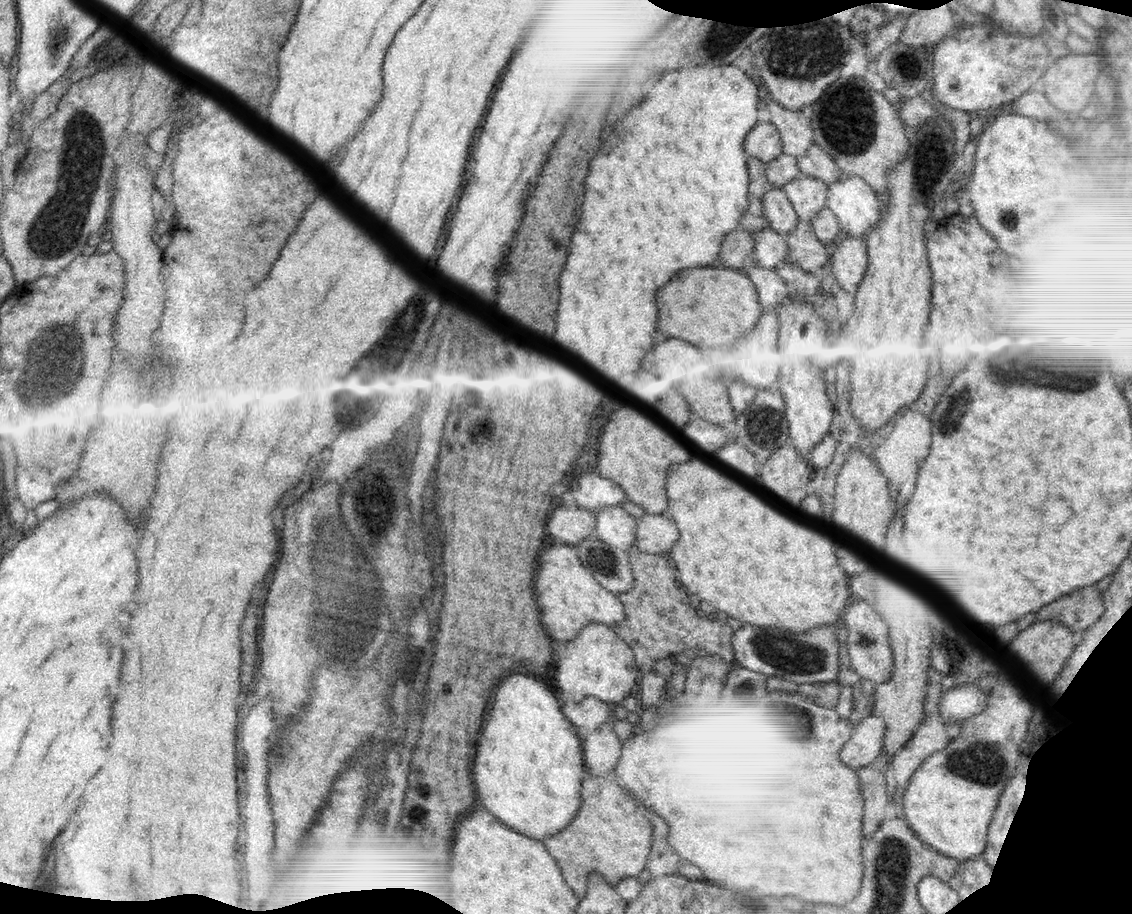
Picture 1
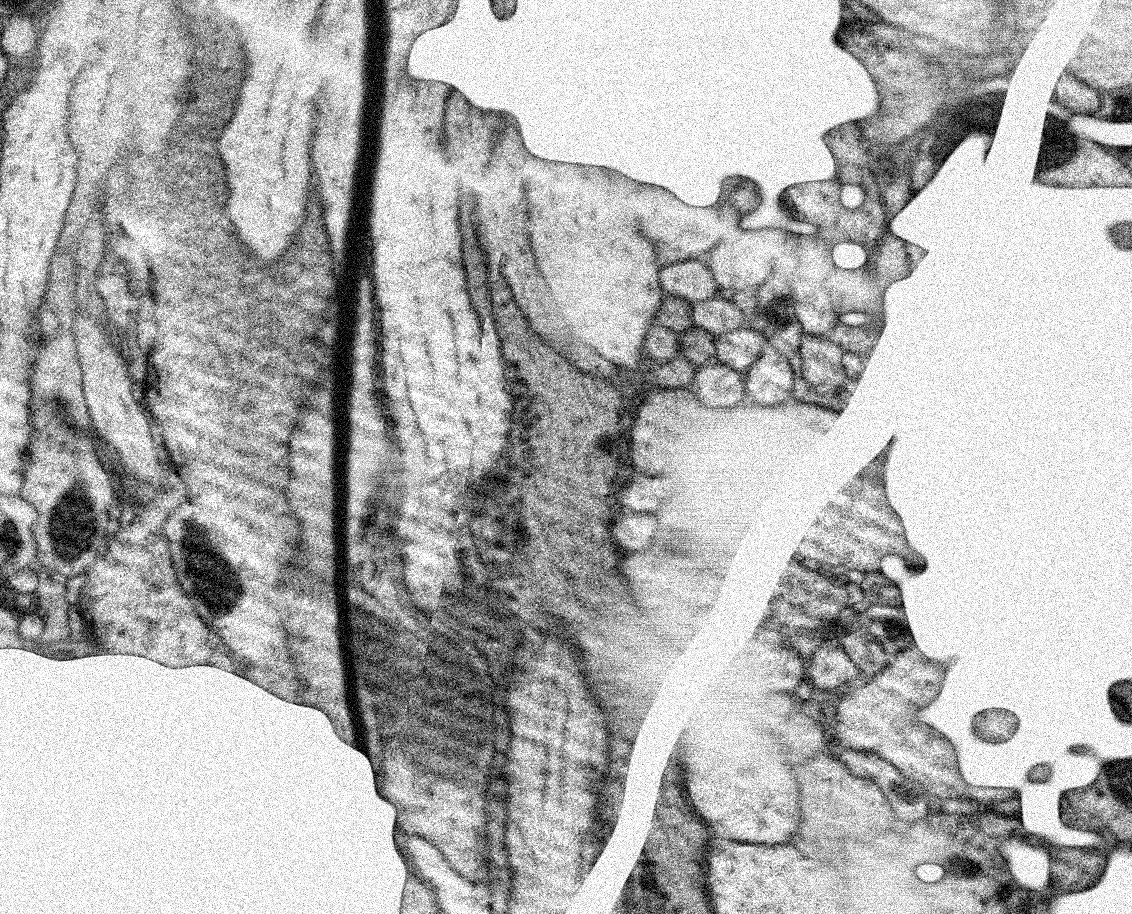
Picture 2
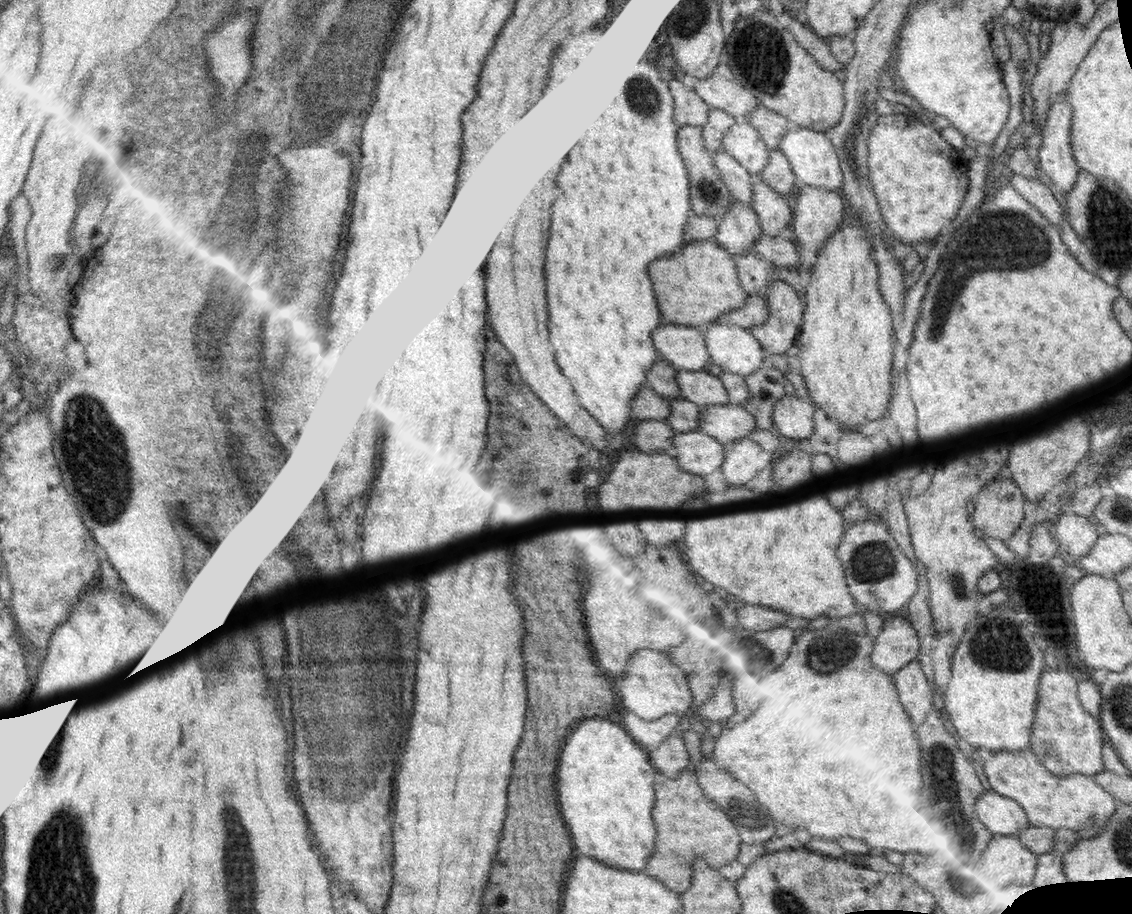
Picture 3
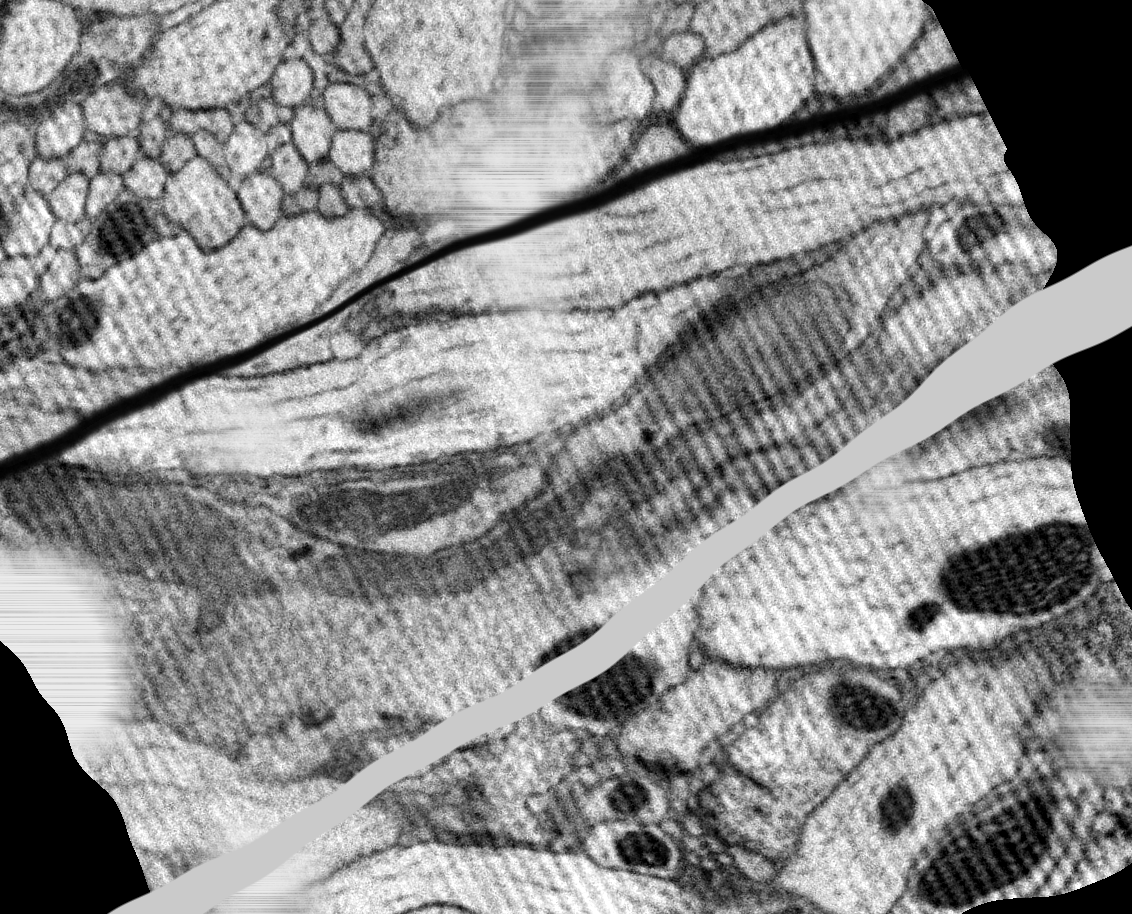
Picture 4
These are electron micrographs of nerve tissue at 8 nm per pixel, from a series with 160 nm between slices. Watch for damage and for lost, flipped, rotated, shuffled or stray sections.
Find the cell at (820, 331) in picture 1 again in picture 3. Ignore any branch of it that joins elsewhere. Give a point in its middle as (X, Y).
(787, 308)

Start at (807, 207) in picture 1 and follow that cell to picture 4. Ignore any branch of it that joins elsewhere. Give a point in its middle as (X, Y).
(66, 199)

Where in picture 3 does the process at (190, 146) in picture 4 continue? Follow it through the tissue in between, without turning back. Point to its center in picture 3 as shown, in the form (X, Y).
(757, 276)

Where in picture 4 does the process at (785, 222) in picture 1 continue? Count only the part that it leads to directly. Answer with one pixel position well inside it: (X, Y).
(104, 184)

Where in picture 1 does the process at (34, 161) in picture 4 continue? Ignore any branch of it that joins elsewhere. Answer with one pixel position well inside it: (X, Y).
(819, 164)

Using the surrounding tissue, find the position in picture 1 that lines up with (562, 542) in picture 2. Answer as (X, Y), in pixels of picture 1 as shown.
(513, 517)

